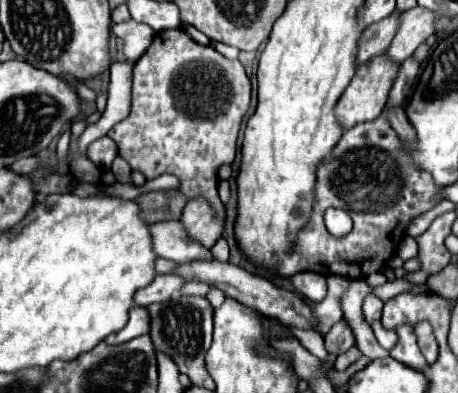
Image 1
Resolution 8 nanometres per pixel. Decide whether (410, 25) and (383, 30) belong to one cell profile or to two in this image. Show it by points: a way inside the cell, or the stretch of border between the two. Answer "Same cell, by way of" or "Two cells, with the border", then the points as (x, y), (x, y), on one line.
Two cells, with the border (386, 53), (386, 51), (389, 49), (390, 43), (392, 43), (393, 41), (394, 35), (397, 34), (397, 30), (400, 26), (400, 17), (402, 13)

